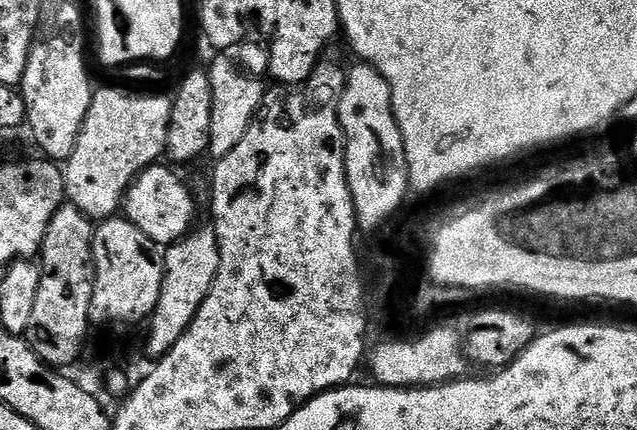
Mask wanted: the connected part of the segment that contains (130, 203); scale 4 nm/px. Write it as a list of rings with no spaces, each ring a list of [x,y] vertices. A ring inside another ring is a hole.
[[[156,162],[140,172],[125,201],[125,216],[141,230],[141,234],[149,234],[149,238],[160,246],[170,246],[182,240],[192,231],[195,220],[195,200],[189,189],[183,185],[183,180],[170,167],[162,168],[162,163]]]

